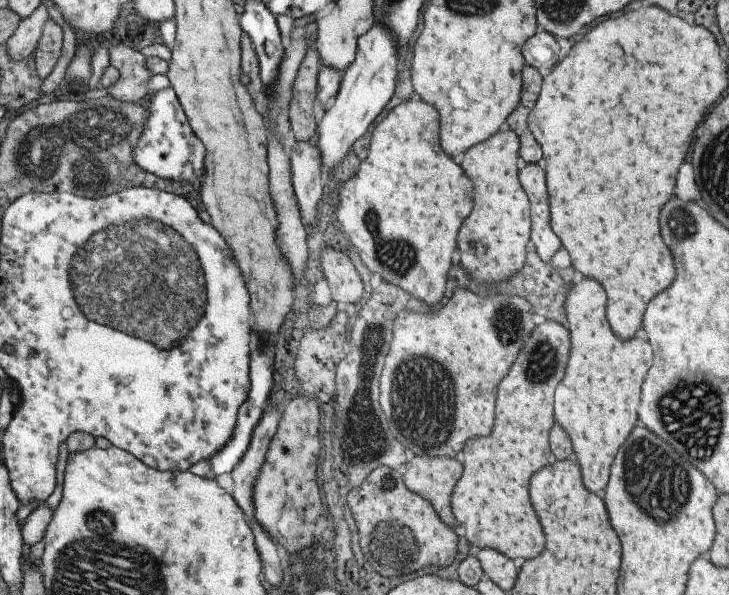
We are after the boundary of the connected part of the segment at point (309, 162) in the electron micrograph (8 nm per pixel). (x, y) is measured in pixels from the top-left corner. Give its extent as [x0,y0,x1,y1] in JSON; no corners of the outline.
[288,135,323,226]

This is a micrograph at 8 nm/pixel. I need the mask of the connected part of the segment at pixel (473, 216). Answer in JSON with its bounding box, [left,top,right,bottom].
[457,130,530,286]

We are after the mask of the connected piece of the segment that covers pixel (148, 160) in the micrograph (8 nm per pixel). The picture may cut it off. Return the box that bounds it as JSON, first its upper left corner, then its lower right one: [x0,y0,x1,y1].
[133,87,203,184]

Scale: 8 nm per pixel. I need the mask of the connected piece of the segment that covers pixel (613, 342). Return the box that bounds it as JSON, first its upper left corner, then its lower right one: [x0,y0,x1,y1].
[553,278,651,492]

